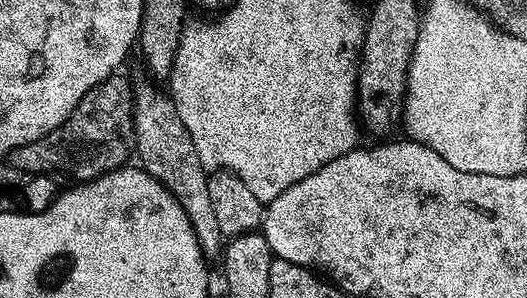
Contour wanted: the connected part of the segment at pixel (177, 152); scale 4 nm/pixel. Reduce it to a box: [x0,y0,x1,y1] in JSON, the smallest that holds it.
[134,83,224,257]

